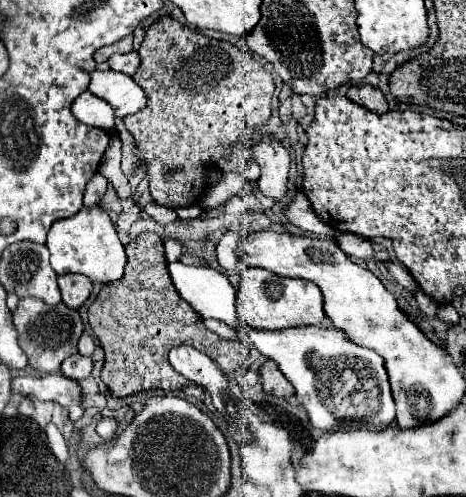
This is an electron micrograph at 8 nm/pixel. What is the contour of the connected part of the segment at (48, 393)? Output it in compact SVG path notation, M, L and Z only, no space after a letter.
M61 373L43 375L43 377L31 377L31 375L15 377L11 381L11 389L32 399L61 403L69 411L71 421L83 415L81 385L75 383L75 379L67 379Z

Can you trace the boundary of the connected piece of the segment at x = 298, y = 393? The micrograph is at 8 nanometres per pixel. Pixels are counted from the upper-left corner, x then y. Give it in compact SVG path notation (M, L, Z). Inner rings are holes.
M247 327L247 335L291 381L295 397L305 407L313 427L329 431L335 423L359 421L381 429L395 421L395 403L383 357L367 347L351 343L343 331L335 327L291 327L281 331L257 331Z

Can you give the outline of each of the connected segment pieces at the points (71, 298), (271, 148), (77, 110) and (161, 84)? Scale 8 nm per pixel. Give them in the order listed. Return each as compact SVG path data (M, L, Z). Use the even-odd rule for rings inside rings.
M63 275L59 277L61 281L61 295L63 303L71 309L79 309L91 295L91 281L83 275Z
M263 137L263 141L253 147L253 159L261 165L261 177L257 181L259 191L265 197L271 197L273 201L281 201L283 197L287 197L287 191L289 191L289 185L287 185L289 183L289 165L291 165L289 151L279 141Z
M89 91L81 93L75 101L73 101L73 115L91 127L99 127L103 131L111 131L113 129L113 111L107 105L107 101L91 95Z
M169 15L159 17L145 33L145 39L139 47L141 65L135 71L133 79L147 95L147 107L135 115L129 115L125 121L127 131L135 139L135 155L145 169L149 181L151 197L157 205L177 209L199 203L209 189L207 173L223 157L231 153L241 141L255 137L259 127L269 123L271 115L271 97L273 97L273 77L257 61L255 55L241 51L233 43L207 37Z

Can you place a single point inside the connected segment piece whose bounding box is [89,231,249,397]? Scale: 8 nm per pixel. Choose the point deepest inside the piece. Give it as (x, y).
(137, 324)

